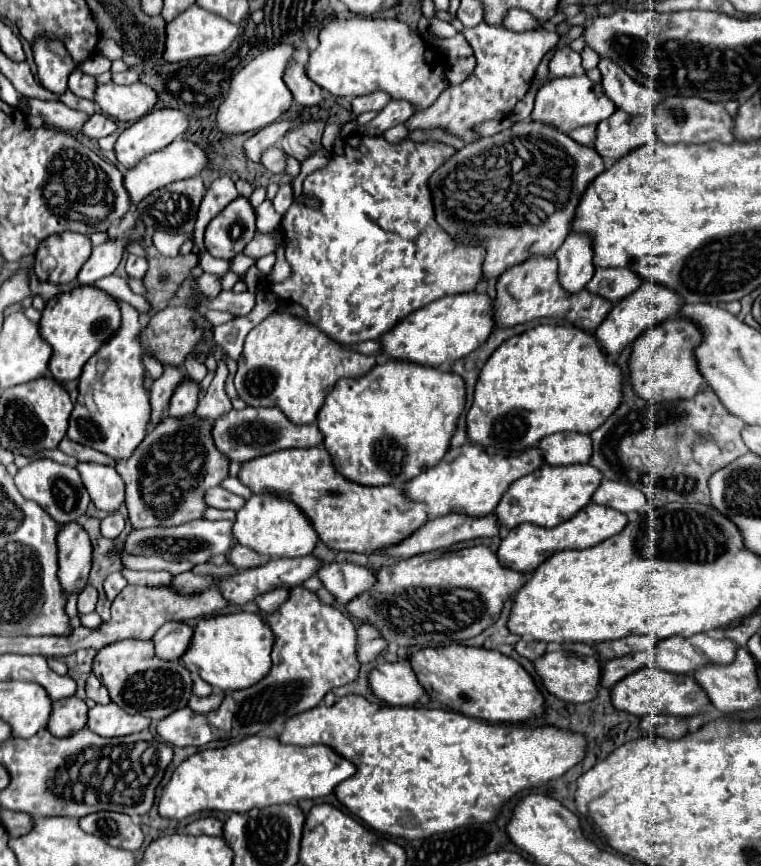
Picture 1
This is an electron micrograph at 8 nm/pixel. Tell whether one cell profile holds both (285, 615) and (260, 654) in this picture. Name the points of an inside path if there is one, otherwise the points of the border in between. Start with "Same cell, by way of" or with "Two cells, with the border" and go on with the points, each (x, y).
Two cells, with the border (225, 693), (253, 686), (270, 671), (274, 633), (271, 633), (270, 627), (266, 624), (266, 621), (263, 621), (262, 617), (259, 617), (258, 612)

